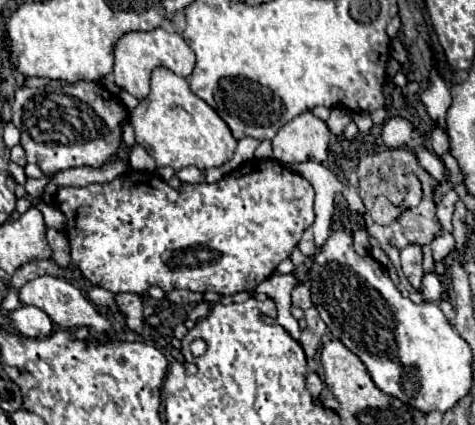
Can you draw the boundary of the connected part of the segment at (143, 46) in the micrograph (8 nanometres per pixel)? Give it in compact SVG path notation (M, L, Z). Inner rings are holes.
M157 28L151 32L127 32L117 44L115 44L115 84L135 96L137 100L143 100L149 96L149 80L151 72L159 66L169 68L181 78L189 78L195 68L195 52L187 46L187 42L177 32L167 32L165 28Z

